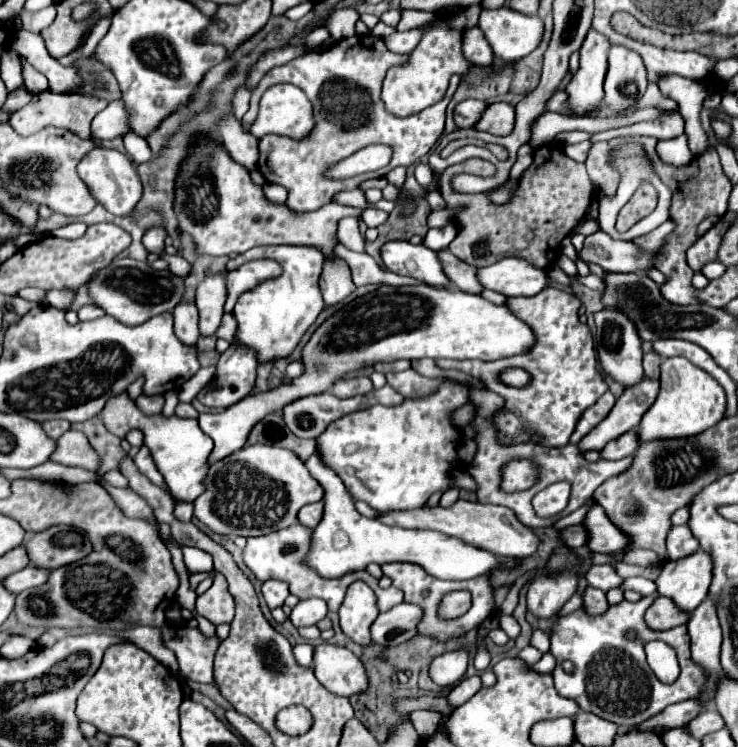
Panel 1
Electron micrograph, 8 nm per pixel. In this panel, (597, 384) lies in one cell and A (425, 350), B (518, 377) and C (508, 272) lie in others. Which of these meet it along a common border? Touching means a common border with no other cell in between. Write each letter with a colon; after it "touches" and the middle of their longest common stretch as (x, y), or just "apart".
A: touches (498, 358)
B: touches (513, 385)
C: touches (530, 294)

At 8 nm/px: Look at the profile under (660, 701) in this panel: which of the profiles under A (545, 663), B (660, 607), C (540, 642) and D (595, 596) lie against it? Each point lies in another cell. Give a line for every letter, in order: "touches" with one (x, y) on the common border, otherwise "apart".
A: touches (555, 660)
B: touches (652, 628)
C: touches (549, 635)
D: touches (595, 614)

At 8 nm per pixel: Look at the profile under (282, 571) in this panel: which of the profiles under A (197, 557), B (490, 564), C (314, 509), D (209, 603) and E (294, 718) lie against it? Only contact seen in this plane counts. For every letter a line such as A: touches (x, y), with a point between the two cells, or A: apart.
A: apart
B: touches (317, 571)
C: touches (304, 526)
D: apart
E: apart

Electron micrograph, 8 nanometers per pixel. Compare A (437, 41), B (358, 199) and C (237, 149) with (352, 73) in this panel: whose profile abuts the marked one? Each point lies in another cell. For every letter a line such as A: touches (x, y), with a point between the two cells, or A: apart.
A: touches (414, 112)
B: touches (342, 190)
C: touches (258, 152)

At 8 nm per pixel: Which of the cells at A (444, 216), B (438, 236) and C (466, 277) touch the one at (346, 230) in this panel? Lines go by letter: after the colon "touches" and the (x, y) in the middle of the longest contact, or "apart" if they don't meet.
A: apart
B: apart
C: apart

